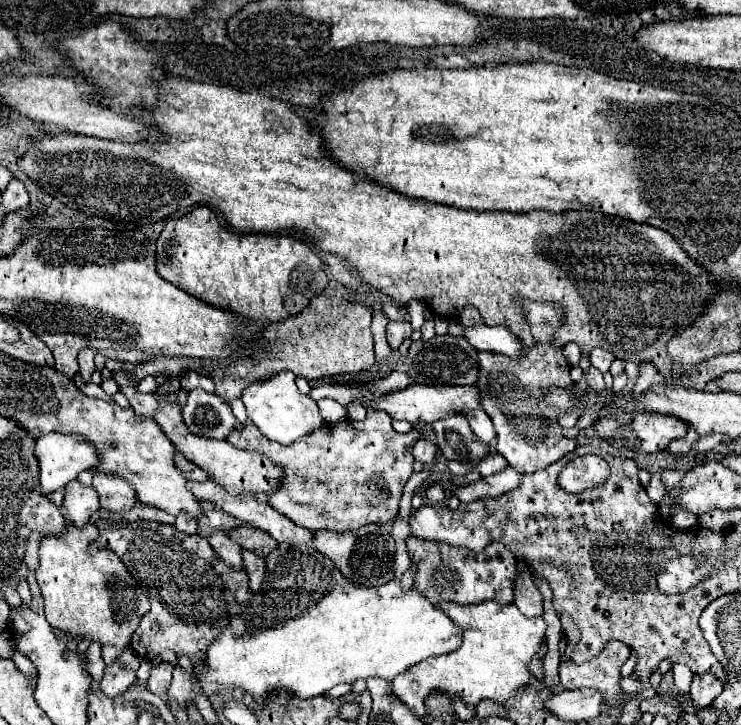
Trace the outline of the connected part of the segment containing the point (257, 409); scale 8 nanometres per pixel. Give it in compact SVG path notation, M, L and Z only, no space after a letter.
M282 371L262 383L254 383L242 393L242 401L246 405L248 417L254 421L254 425L260 429L264 437L270 441L282 443L282 445L292 445L300 441L304 435L310 435L318 431L324 425L324 419L320 417L318 405L308 397L302 395L294 383L294 373L292 371Z

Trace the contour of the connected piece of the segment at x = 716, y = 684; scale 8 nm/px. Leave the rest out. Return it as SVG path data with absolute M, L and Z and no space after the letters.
M696 673L690 685L690 697L698 707L708 707L722 691L722 681L712 673Z

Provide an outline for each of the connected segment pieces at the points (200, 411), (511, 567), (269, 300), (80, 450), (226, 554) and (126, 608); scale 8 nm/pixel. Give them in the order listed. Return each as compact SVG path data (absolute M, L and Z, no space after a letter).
M200 387L188 393L182 417L194 435L212 439L226 439L228 433L236 427L236 417L232 415L228 403L222 401L216 393L206 393Z
M410 535L406 539L406 545L410 559L416 565L414 587L422 595L432 599L432 603L480 603L482 599L494 599L502 605L508 605L514 601L516 557L502 543L490 543L484 551L474 553L466 547L454 547L448 543L426 541Z
M206 205L180 219L168 219L156 241L156 269L168 283L208 305L266 321L298 315L328 283L324 263L308 241L292 235L238 235L222 227Z
M64 433L42 435L36 441L36 457L40 463L40 487L46 495L64 487L72 479L76 479L78 473L100 465L100 457L96 453L96 447L88 439L84 439L82 435L64 435Z
M214 531L210 537L208 537L212 549L230 565L230 567L236 567L236 569L242 569L244 565L244 559L242 559L242 547L226 533L226 531Z
M66 523L62 535L46 535L40 541L36 581L46 601L46 619L54 629L70 633L72 637L92 637L100 645L128 647L140 617L150 609L150 601L114 551L106 547L98 549L94 555L88 551L96 537L98 529L92 523L84 527Z

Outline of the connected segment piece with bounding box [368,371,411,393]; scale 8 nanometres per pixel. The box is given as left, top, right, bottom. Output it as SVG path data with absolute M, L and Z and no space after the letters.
M394 371L388 377L383 379L383 384L379 383L377 386L373 386L371 383L368 383L372 387L374 393L385 393L388 391L401 390L406 388L411 384L411 381L406 373L401 373Z

